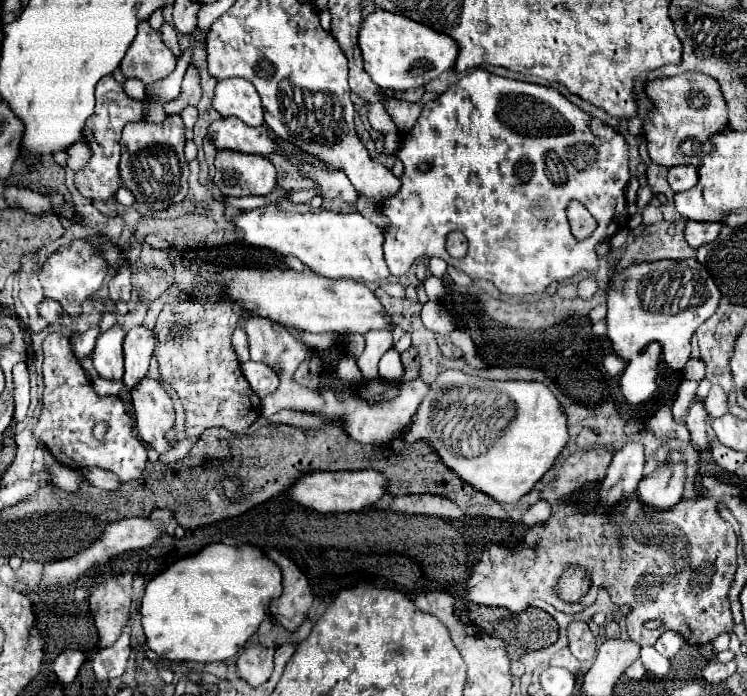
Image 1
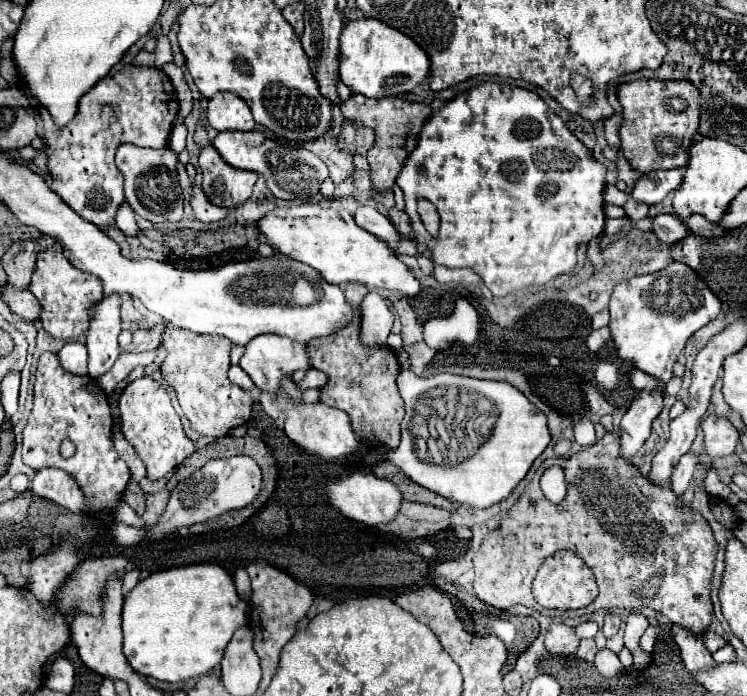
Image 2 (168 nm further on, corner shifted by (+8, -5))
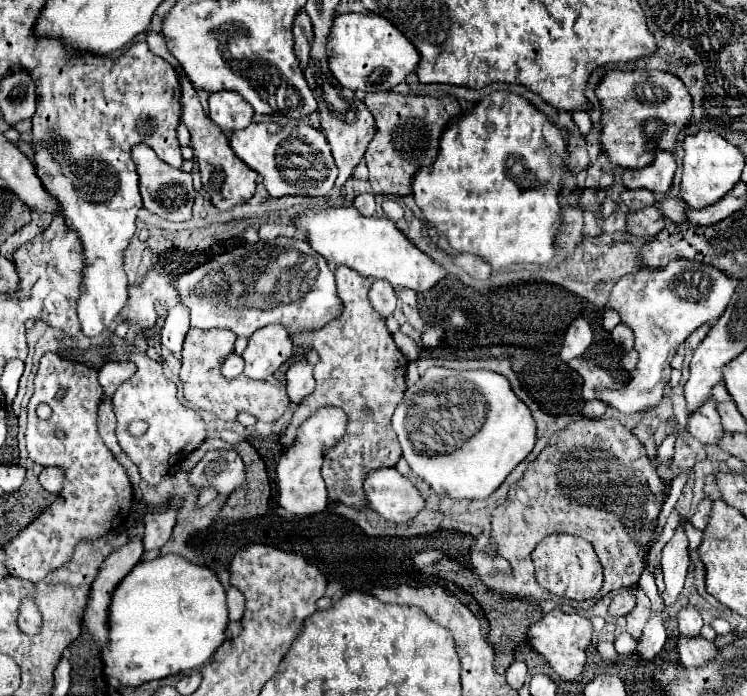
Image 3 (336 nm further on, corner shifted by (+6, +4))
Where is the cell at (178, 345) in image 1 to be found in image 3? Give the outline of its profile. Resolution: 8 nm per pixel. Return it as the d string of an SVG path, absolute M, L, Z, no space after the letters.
M190 330L184 342L182 350L182 370L180 380L184 388L184 398L200 410L212 412L222 420L236 420L240 412L250 412L262 422L274 422L288 410L288 396L286 390L280 386L272 386L268 382L256 382L246 376L236 376L232 380L226 380L218 376L218 364L224 354L234 352L234 340L236 334L230 330Z

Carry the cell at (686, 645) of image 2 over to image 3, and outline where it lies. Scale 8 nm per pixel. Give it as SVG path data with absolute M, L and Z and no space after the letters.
M692 604L682 606L682 608L678 610L676 618L678 618L680 634L684 634L684 636L698 636L698 634L700 634L702 616L700 616L700 612L698 612Z

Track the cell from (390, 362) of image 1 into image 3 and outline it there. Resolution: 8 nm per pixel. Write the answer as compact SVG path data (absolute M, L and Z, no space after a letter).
M434 366L426 370L416 384L406 388L404 400L398 404L392 416L392 428L398 434L404 458L412 472L436 494L458 500L488 498L536 444L536 422L530 410L526 410L526 404L522 404L510 390L510 382L506 382L502 374L490 370L456 372Z

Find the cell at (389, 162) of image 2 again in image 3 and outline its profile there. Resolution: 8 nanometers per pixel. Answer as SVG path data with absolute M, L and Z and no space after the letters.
M368 94L364 98L368 110L376 120L376 134L366 150L366 166L370 170L370 184L378 196L410 196L412 178L422 166L430 166L438 156L438 144L444 128L464 114L454 96L432 98L414 94Z

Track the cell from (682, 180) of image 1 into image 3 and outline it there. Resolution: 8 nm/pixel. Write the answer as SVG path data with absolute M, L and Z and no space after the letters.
M658 150L656 158L650 166L640 170L624 170L622 184L626 188L646 188L656 194L666 194L672 186L672 178L676 172L676 160L672 152Z

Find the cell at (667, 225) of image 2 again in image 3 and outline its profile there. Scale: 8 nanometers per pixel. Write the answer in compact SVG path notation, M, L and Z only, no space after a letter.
M656 206L626 214L626 232L630 232L632 236L654 238L654 234L658 234L662 226L666 226L666 220L662 218L662 214L658 214Z

